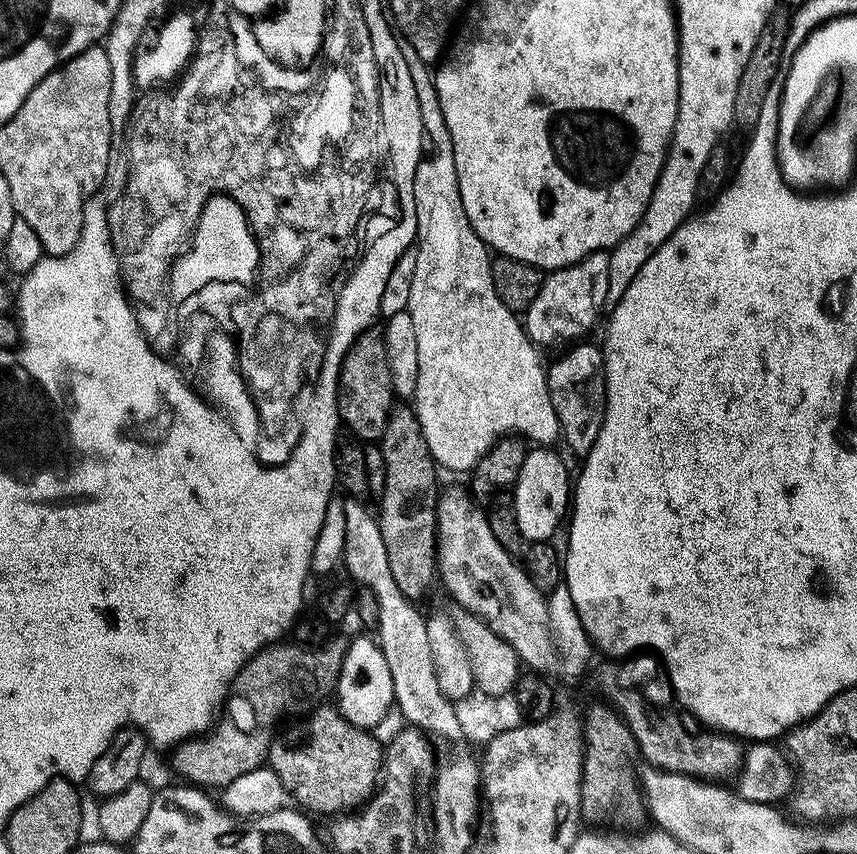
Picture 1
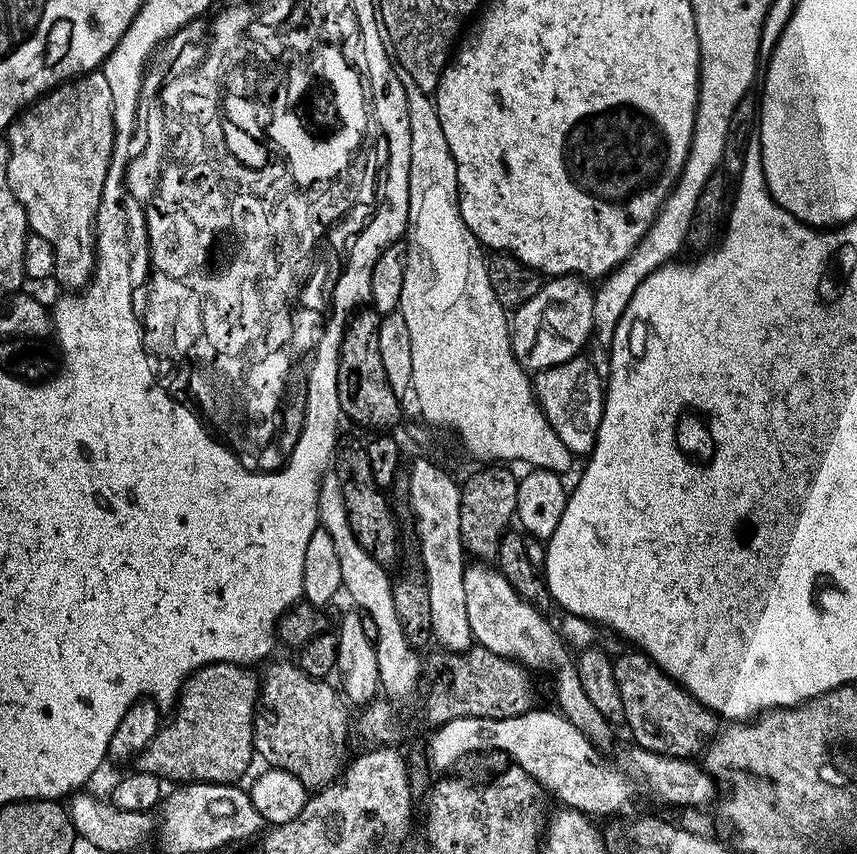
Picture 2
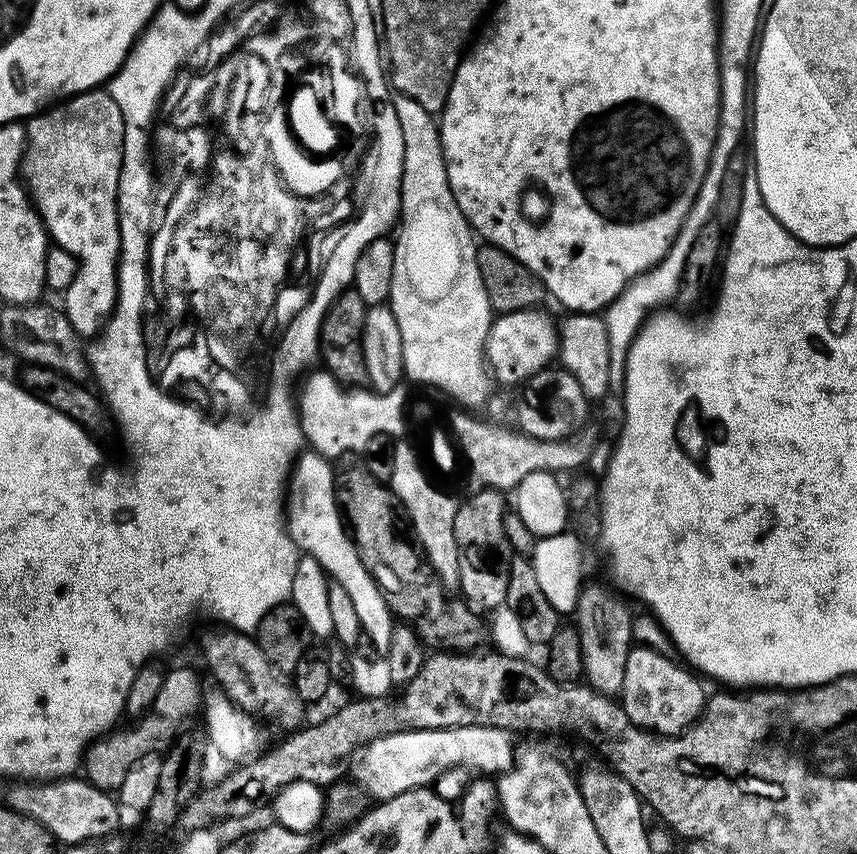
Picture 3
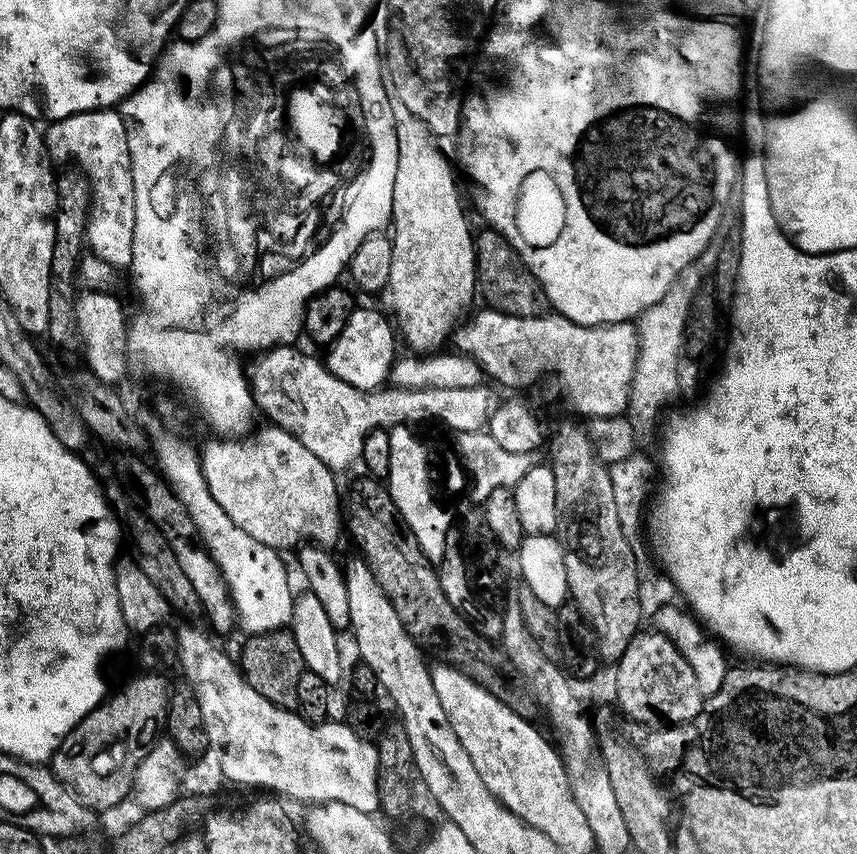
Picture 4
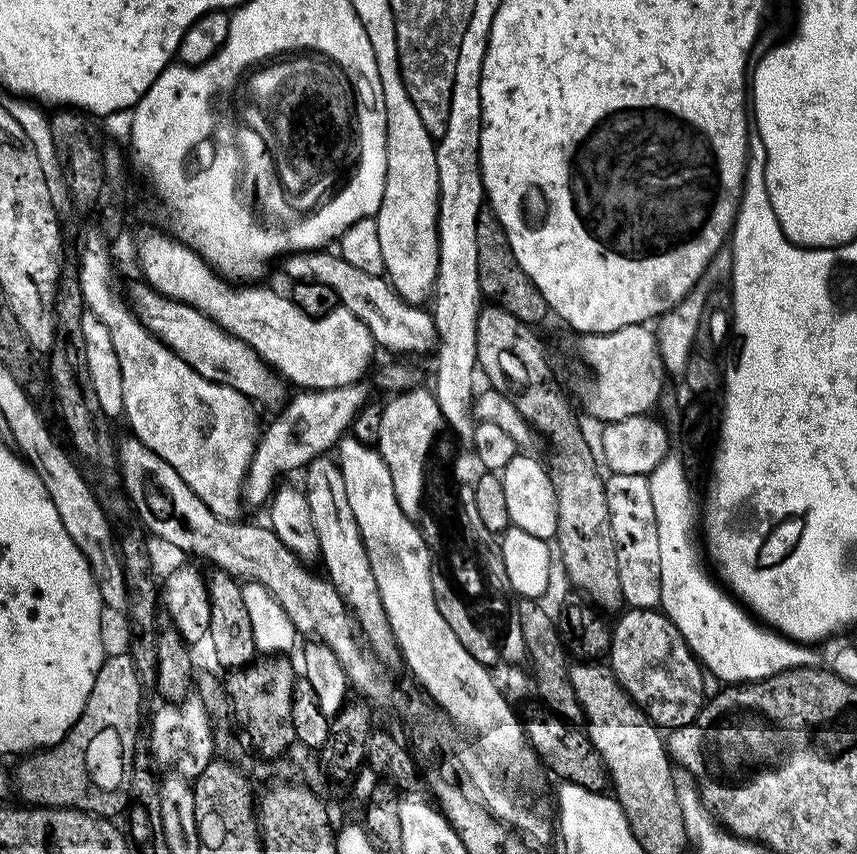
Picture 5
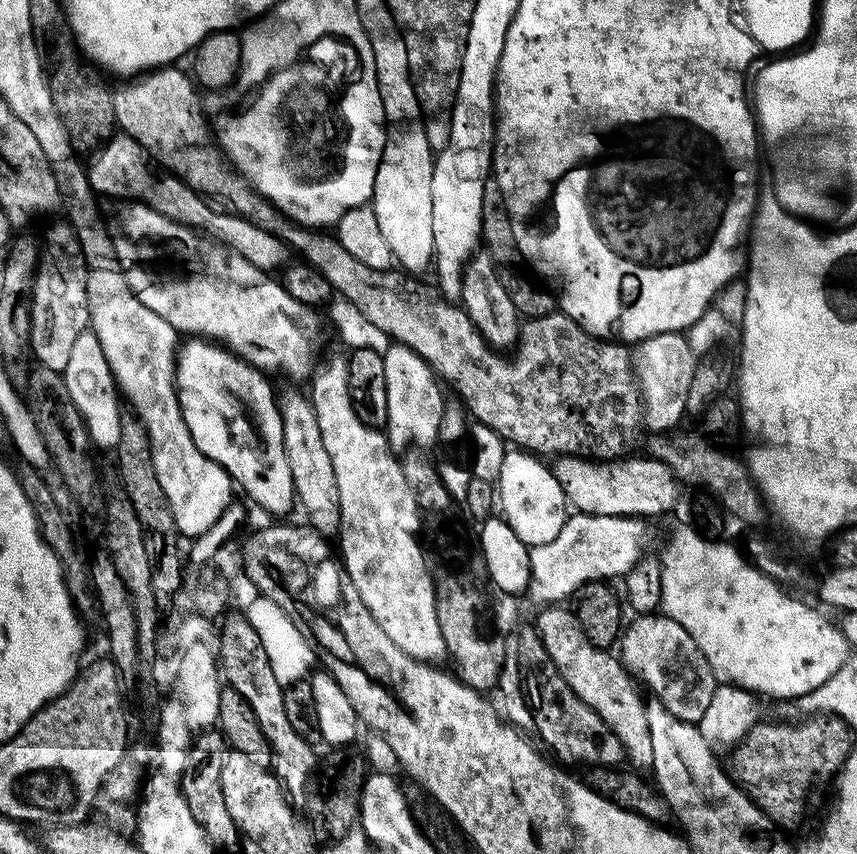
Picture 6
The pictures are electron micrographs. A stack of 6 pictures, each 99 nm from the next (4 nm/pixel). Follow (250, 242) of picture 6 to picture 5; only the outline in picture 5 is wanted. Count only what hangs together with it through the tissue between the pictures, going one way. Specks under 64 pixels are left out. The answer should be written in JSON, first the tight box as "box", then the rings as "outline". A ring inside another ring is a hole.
{"box":[283,250,436,354],"outline":[[[317,250],[293,253],[283,259],[285,272],[295,281],[313,280],[320,285],[328,285],[338,294],[344,307],[370,330],[373,343],[390,352],[424,354],[436,346],[435,317],[417,305],[411,305],[400,297],[385,277],[366,274],[364,270],[350,265],[337,253]]]}

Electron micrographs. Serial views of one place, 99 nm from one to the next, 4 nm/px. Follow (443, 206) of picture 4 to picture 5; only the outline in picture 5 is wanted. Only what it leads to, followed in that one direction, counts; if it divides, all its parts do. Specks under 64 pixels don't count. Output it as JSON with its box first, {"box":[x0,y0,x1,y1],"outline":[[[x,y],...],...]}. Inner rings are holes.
{"box":[375,63,440,305],"outline":[[[381,63],[380,81],[382,82],[382,96],[384,106],[386,108],[386,182],[384,183],[384,193],[382,194],[382,206],[375,214],[375,222],[378,226],[378,242],[382,245],[382,262],[384,263],[384,271],[386,279],[392,288],[400,297],[411,305],[423,305],[423,300],[429,299],[430,293],[436,287],[436,275],[438,274],[438,262],[440,261],[440,234],[436,228],[436,220],[439,218],[440,210],[440,187],[438,186],[438,162],[436,161],[436,144],[434,143],[433,133],[429,132],[423,125],[423,115],[418,114],[418,110],[414,110],[414,102],[411,101],[410,94],[406,94],[406,86],[402,82],[402,78],[397,74],[398,68],[395,63]]]}

